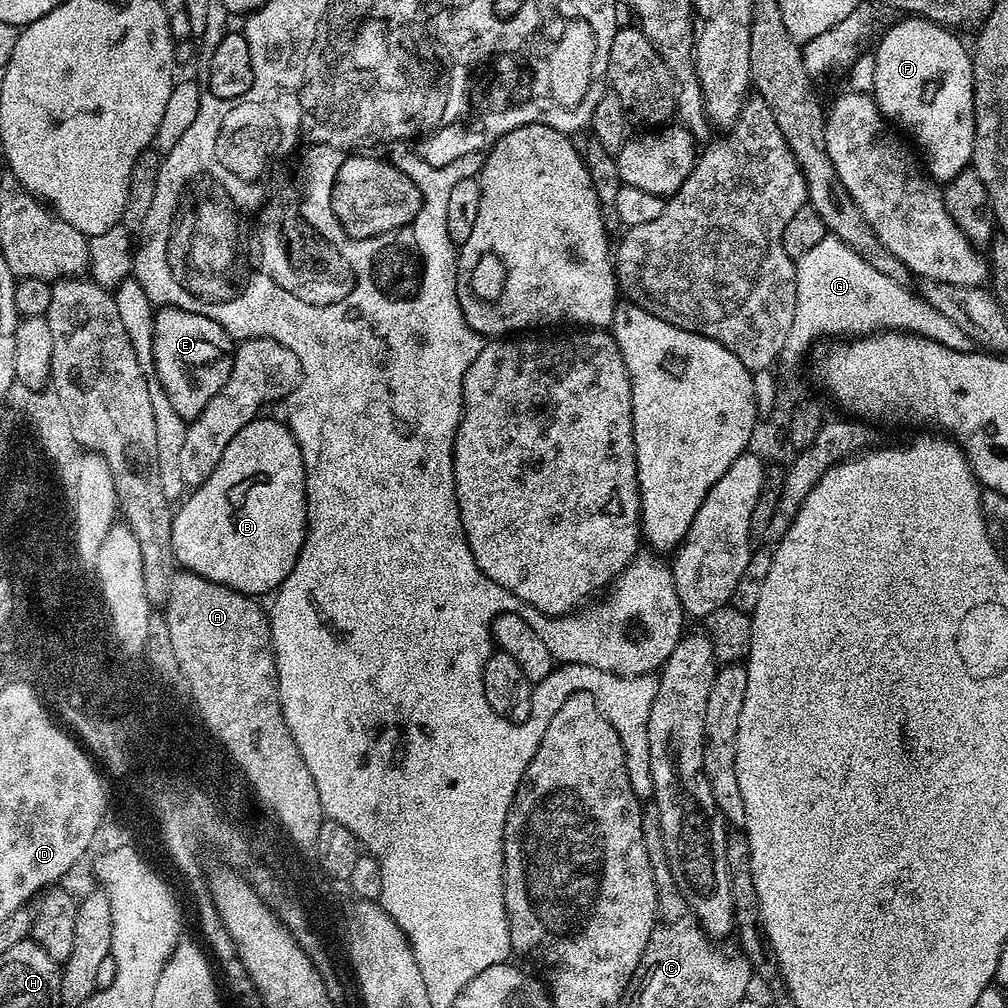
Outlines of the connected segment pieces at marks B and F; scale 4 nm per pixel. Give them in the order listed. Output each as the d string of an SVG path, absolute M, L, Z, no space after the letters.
M257 418L252 420L230 441L230 446L222 450L222 458L218 458L218 466L214 466L214 474L206 478L206 482L199 484L197 488L191 489L188 497L181 502L180 508L175 509L172 518L172 549L176 552L177 565L185 569L200 573L201 576L210 577L214 581L230 585L232 588L245 592L247 596L263 597L263 592L275 593L281 582L294 570L294 562L298 562L301 552L304 551L304 539L308 533L308 478L304 474L304 459L300 444L296 440L296 435L283 419L264 420Z
M919 14L900 20L876 48L876 103L885 117L897 116L908 127L907 135L917 140L928 155L927 171L937 181L947 182L973 163L975 154L975 92L971 51L955 36L951 27Z

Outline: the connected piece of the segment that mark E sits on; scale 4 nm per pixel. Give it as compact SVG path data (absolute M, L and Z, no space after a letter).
M160 306L155 309L153 322L153 360L156 368L155 379L165 393L181 421L190 422L206 410L206 402L214 398L222 390L224 383L230 378L234 337L221 321L211 318L204 312L191 312L188 308L172 308L176 306Z

